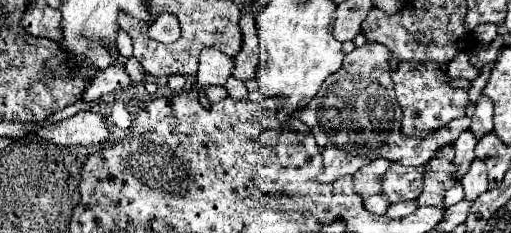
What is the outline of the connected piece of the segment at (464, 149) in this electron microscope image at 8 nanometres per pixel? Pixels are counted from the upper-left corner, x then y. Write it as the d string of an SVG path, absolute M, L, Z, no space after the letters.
M464 131L460 137L458 137L458 141L454 143L454 149L456 149L456 157L454 157L454 163L456 165L460 165L460 169L458 169L458 179L468 171L468 167L470 167L470 161L474 159L474 147L476 147L476 143L478 143L478 139L476 139L476 135L472 135L472 131Z

